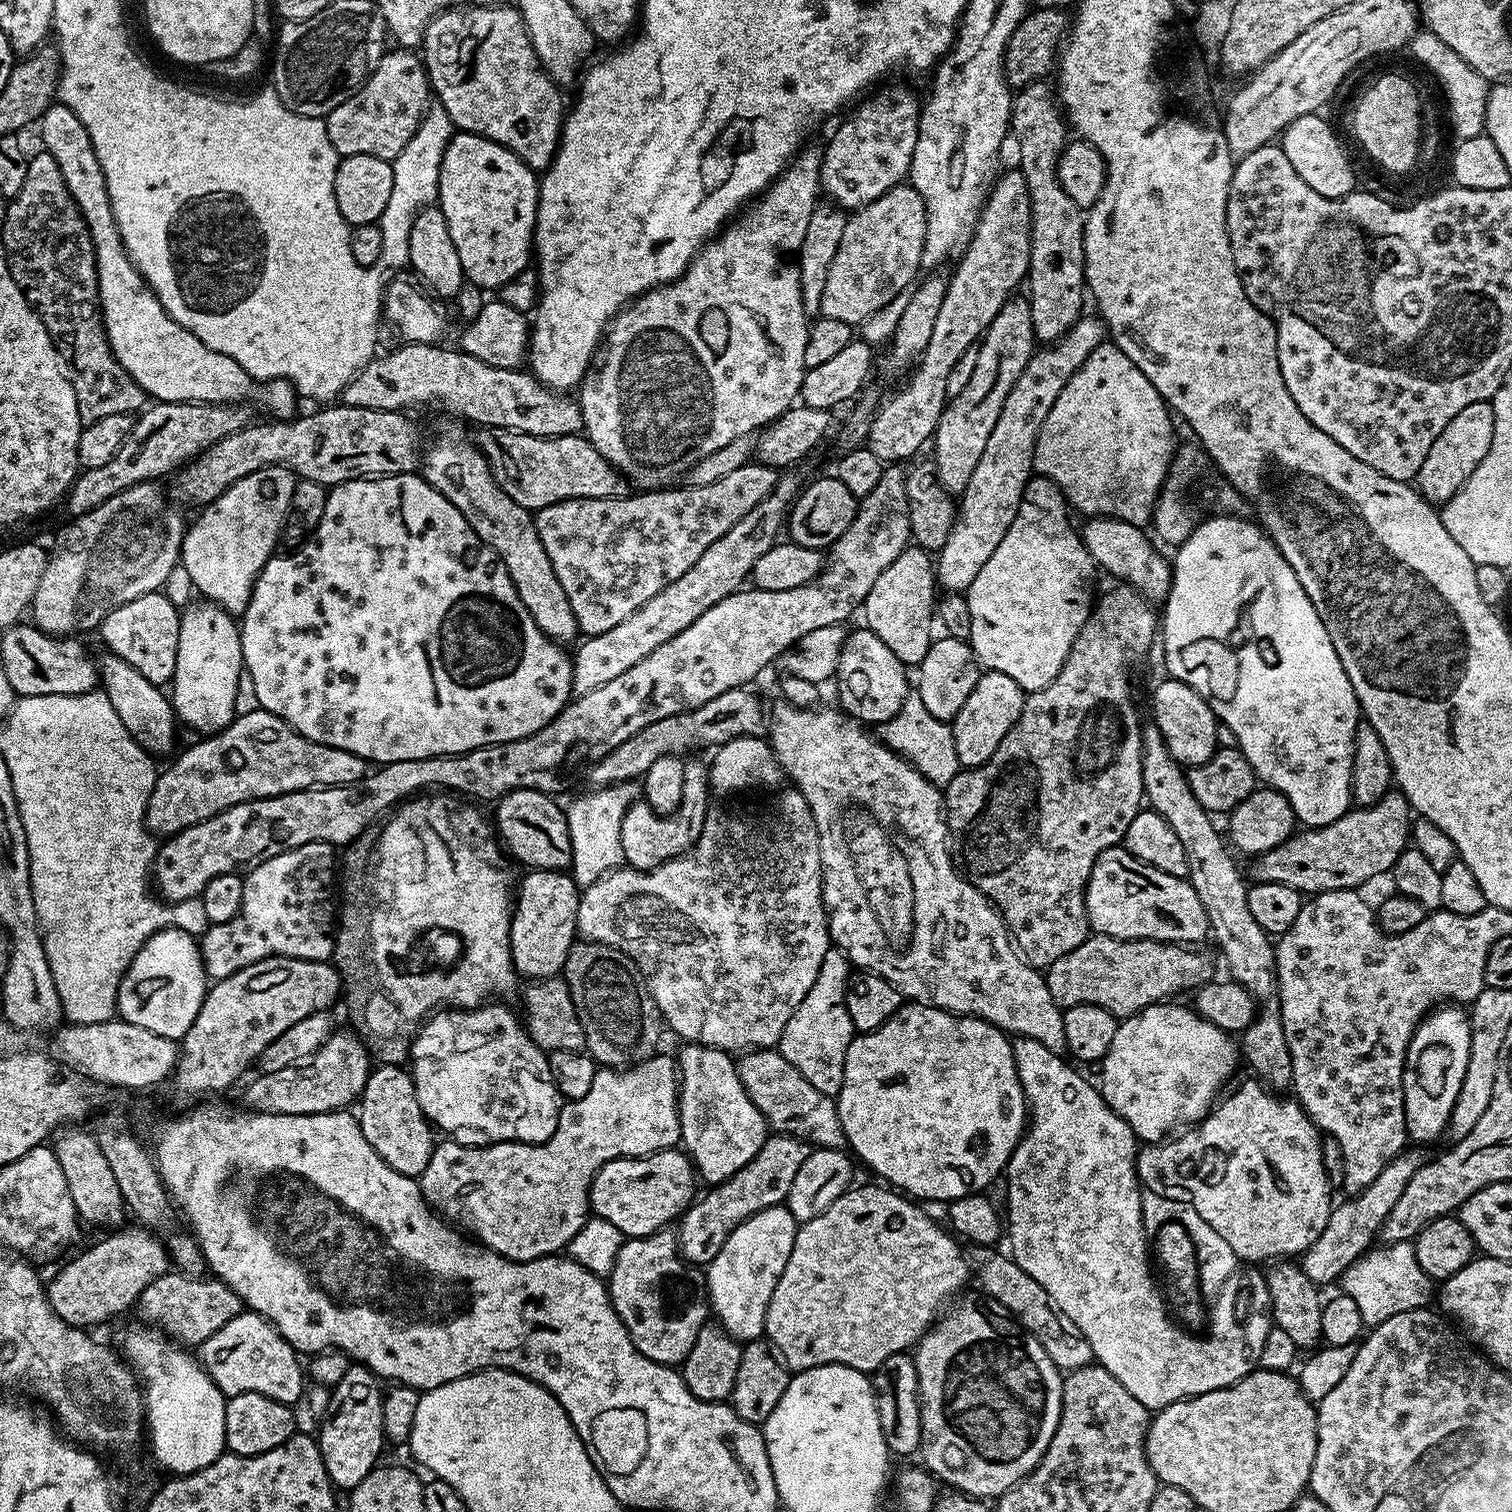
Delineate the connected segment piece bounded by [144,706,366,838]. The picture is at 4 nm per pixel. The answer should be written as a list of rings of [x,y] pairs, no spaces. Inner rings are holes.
[[[259,706],[253,707],[253,712],[241,711],[236,719],[230,722],[230,726],[226,726],[222,731],[215,734],[205,735],[197,744],[192,744],[168,769],[161,771],[156,778],[156,785],[150,794],[150,802],[146,806],[145,824],[148,825],[148,831],[160,838],[171,838],[176,833],[186,830],[190,826],[194,826],[198,822],[206,822],[210,818],[214,818],[218,814],[222,814],[226,810],[230,810],[230,806],[238,806],[242,802],[250,802],[251,800],[265,800],[271,796],[281,796],[282,794],[290,794],[291,792],[301,792],[307,788],[335,788],[346,784],[357,784],[364,779],[366,775],[366,762],[358,754],[350,754],[346,750],[338,750],[334,746],[326,746],[319,744],[313,740],[308,740],[300,732],[295,732],[286,721],[280,717],[275,716],[272,712],[267,712],[264,708]]]

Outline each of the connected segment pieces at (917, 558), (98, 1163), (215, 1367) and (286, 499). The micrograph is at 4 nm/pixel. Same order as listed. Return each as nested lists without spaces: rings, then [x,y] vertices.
[[[909,546],[902,554],[898,554],[898,558],[894,558],[894,562],[890,562],[890,566],[886,566],[886,570],[882,570],[882,574],[878,574],[878,582],[874,582],[874,586],[870,586],[870,594],[866,594],[862,605],[863,623],[874,634],[878,634],[878,638],[882,638],[886,646],[890,646],[894,658],[898,658],[906,666],[919,666],[930,650],[934,639],[932,618],[934,622],[934,609],[938,604],[936,592],[938,593],[938,585],[933,557],[919,546]]]
[[[65,1127],[55,1137],[57,1140],[56,1144],[54,1143],[58,1164],[62,1166],[62,1174],[66,1174],[66,1184],[70,1186],[70,1196],[74,1198],[77,1217],[83,1223],[85,1220],[88,1224],[123,1225],[125,1223],[124,1216],[126,1217],[126,1205],[118,1190],[114,1170],[110,1170],[110,1162],[106,1162],[106,1154],[102,1154],[95,1135],[91,1131],[83,1132],[80,1128],[83,1127]]]
[[[244,1310],[240,1315],[230,1318],[230,1322],[226,1322],[218,1334],[210,1334],[206,1342],[199,1344],[198,1359],[225,1397],[257,1392],[292,1406],[306,1392],[306,1372],[301,1357],[259,1312]]]
[[[273,466],[263,468],[230,486],[217,500],[203,505],[200,517],[187,525],[182,542],[180,558],[182,572],[192,579],[199,595],[205,600],[211,600],[220,608],[225,608],[233,614],[243,614],[252,597],[252,587],[257,574],[277,551],[280,540],[280,529],[284,527],[284,520],[288,517],[288,507],[294,494],[297,475],[288,468]]]

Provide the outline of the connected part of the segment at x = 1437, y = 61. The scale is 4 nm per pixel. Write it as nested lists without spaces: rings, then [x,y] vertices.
[[[1417,31],[1412,37],[1410,51],[1416,55],[1418,63],[1425,64],[1440,79],[1440,84],[1444,87],[1444,96],[1448,99],[1448,116],[1452,119],[1455,139],[1462,141],[1481,135],[1484,132],[1489,81],[1479,76],[1466,62],[1462,62],[1462,58],[1458,58],[1458,54],[1454,54],[1454,50],[1450,50],[1450,46],[1446,46],[1446,42],[1439,40],[1433,32]]]

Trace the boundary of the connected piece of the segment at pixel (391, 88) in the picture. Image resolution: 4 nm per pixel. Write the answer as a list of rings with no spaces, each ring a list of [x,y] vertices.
[[[412,50],[385,52],[367,80],[326,117],[336,155],[370,154],[394,161],[418,130],[429,104],[430,85],[423,59]]]

